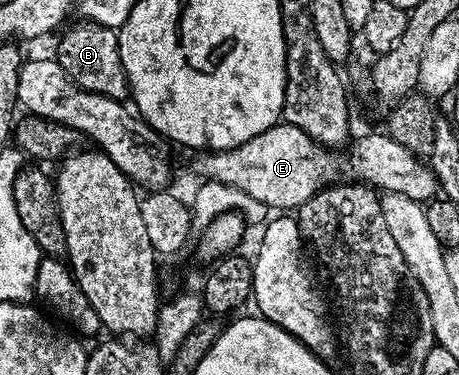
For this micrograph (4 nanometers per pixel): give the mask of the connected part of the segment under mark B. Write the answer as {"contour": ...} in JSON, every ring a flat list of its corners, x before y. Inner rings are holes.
{"contour":[[89,21,78,23,72,24,70,28,67,26,61,32,62,40,59,41,58,52,56,52,59,65,80,89,100,93,104,97,125,100,130,95,130,82,126,79,126,70,120,57,118,31,99,23]]}

